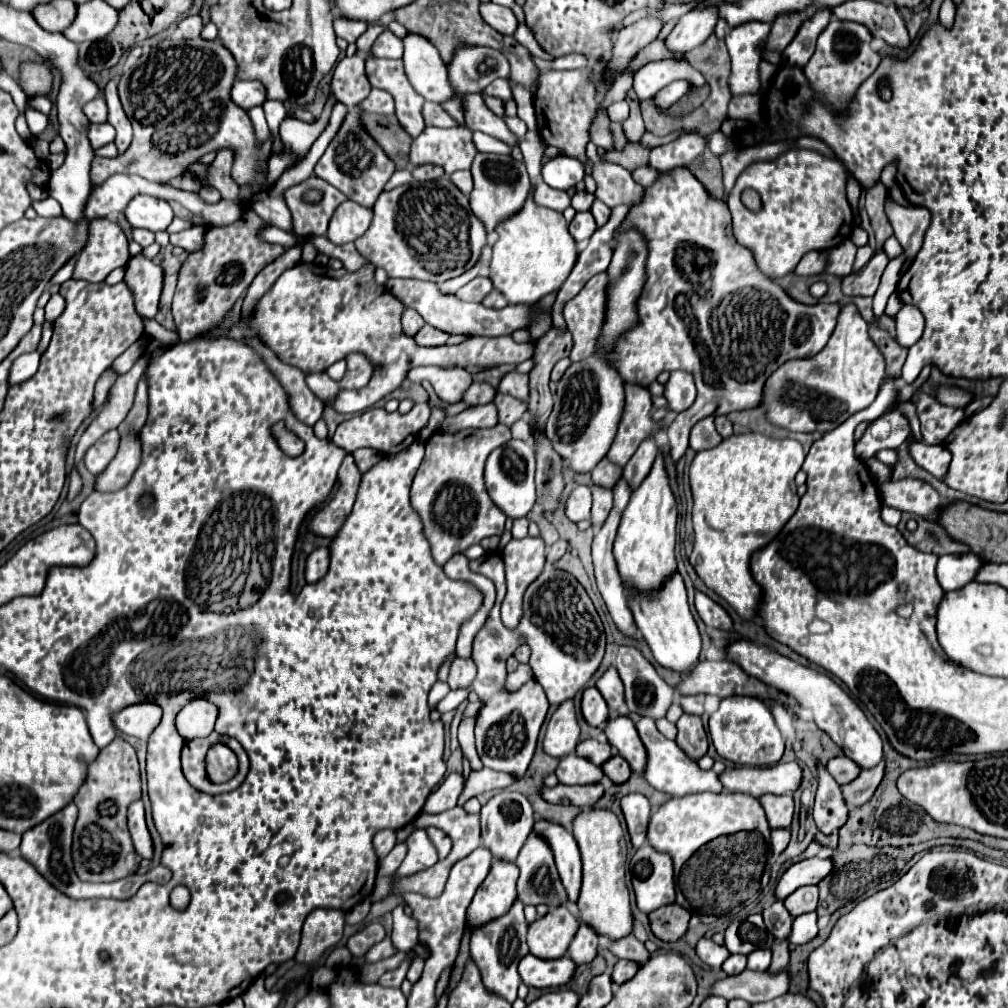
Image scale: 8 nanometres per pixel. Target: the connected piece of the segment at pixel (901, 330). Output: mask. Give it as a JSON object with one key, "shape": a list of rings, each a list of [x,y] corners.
{"shape":[[[902,305],[902,309],[896,313],[896,339],[900,345],[910,347],[914,345],[924,331],[924,317],[920,309],[914,305]]]}

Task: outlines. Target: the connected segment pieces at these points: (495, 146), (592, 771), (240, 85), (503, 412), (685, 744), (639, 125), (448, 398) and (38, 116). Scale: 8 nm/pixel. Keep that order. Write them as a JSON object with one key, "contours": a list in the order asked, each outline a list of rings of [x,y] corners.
{"contours":[[[[476,131],[472,139],[476,141],[476,149],[482,151],[482,153],[502,153],[502,155],[508,153],[508,145],[504,141],[500,141],[500,139],[490,137],[490,135],[484,135],[484,133]]],[[[570,753],[568,757],[560,759],[556,767],[556,777],[564,785],[588,785],[588,783],[598,783],[604,777],[604,773],[590,761],[584,761],[576,753]]],[[[234,81],[232,101],[242,109],[262,105],[266,101],[266,87],[260,81]]],[[[496,395],[496,397],[494,397],[494,405],[496,405],[496,409],[500,411],[500,413],[498,413],[498,419],[500,419],[500,423],[504,423],[504,425],[512,425],[512,423],[518,421],[518,419],[524,415],[524,411],[528,409],[528,405],[526,405],[524,401],[518,401],[518,399],[510,397],[510,395]]],[[[684,713],[678,719],[678,737],[676,743],[694,759],[698,761],[708,751],[708,737],[702,725],[702,719],[698,715]]],[[[634,89],[626,91],[626,101],[630,105],[630,117],[628,117],[628,121],[622,123],[622,127],[624,127],[624,133],[626,133],[628,141],[636,143],[646,133],[646,127],[644,127],[642,115],[640,115],[640,99],[638,99],[638,95],[636,95]]],[[[428,367],[426,379],[434,387],[440,399],[446,403],[458,403],[462,399],[464,389],[470,387],[472,377],[464,369],[442,369],[442,367]]],[[[30,105],[26,107],[26,121],[28,121],[28,127],[30,127],[32,135],[42,133],[46,129],[46,123],[48,123],[48,119],[42,119],[42,113],[38,109],[30,107]]]]}

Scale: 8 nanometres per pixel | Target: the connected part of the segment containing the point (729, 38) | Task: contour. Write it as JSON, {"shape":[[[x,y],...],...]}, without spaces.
{"shape":[[[750,21],[738,25],[726,35],[726,47],[732,57],[732,77],[730,89],[734,95],[742,93],[758,93],[758,63],[762,59],[762,51],[766,47],[770,35],[770,25],[760,21]]]}

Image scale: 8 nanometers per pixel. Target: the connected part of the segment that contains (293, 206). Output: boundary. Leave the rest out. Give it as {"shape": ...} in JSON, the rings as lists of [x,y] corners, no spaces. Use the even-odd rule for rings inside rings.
{"shape":[[[314,175],[308,177],[304,183],[290,187],[284,197],[286,197],[286,205],[294,217],[294,231],[302,237],[326,235],[328,221],[330,221],[336,205],[346,201],[344,193],[340,193],[336,187],[328,185],[324,179],[318,179]],[[312,189],[322,193],[322,199],[318,203],[304,201],[304,193],[308,193]]]}

